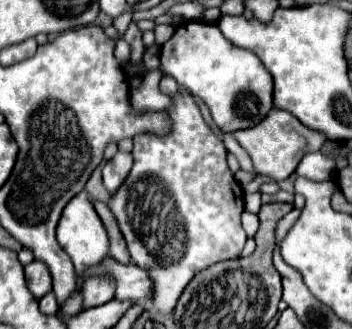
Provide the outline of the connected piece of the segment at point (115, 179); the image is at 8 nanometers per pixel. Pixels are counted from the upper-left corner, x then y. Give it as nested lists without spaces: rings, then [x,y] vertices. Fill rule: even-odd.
[[[118,151],[116,157],[104,165],[102,181],[104,181],[104,187],[108,189],[110,195],[114,195],[118,191],[118,187],[126,181],[130,169],[132,169],[132,155],[122,153],[122,151]]]

